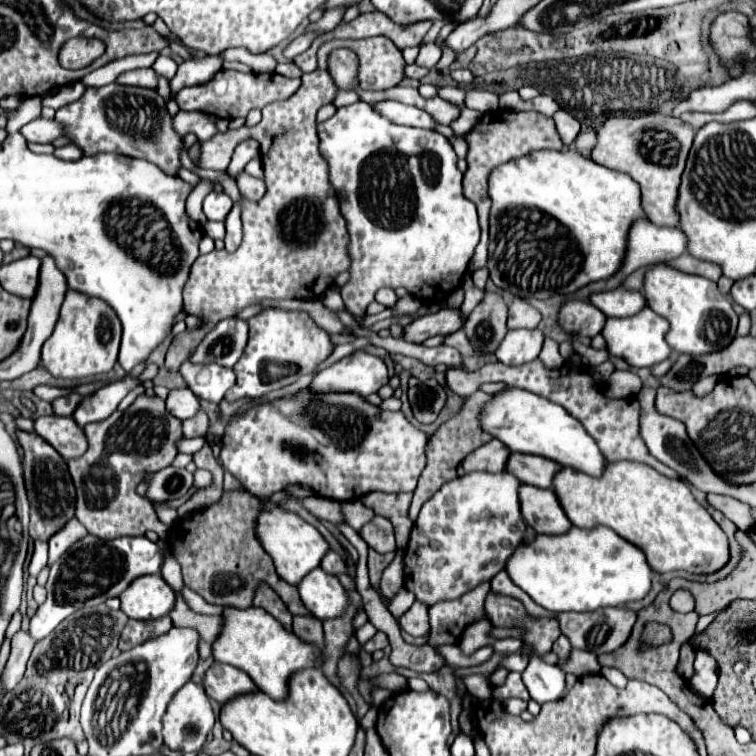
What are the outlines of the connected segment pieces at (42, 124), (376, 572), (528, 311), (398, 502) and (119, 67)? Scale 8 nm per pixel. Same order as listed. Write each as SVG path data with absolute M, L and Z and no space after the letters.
M37 117L31 123L27 123L21 129L21 133L29 143L53 143L55 139L65 135L65 127L55 119Z
M369 551L369 577L371 577L371 585L373 585L373 589L377 589L377 593L381 595L381 601L383 601L385 605L389 605L389 599L385 599L383 593L379 591L379 581L381 581L383 571L387 569L387 565L389 565L393 559L395 559L395 551L393 551L393 553L385 553L385 555L375 553L375 551Z
M515 297L509 303L509 329L519 329L519 327L535 329L539 321L541 321L541 313L533 305L529 305L525 299Z
M369 493L361 499L361 503L381 517L389 519L395 529L397 549L405 549L411 533L411 519L409 519L409 505L413 493Z
M147 53L147 55L141 55L141 57L125 57L125 59L117 59L117 61L111 61L109 65L103 65L101 69L85 75L81 79L81 83L85 87L103 87L103 85L109 85L113 83L123 71L131 71L131 69L139 69L139 67L151 67L153 61L157 59L159 53Z

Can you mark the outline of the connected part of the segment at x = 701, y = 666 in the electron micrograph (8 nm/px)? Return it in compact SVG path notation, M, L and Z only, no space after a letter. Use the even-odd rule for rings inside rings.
M697 651L695 657L695 675L691 677L691 689L699 695L709 699L717 687L717 663L715 659L705 653L705 651Z

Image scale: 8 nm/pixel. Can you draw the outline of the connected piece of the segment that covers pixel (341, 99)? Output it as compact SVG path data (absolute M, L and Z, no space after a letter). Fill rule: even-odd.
M339 91L335 95L335 99L333 99L333 105L335 107L343 107L343 105L349 105L349 103L355 103L355 101L359 101L357 93L353 93L353 91Z

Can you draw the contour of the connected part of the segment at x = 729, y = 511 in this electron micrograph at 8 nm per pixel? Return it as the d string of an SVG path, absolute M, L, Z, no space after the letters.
M707 495L707 503L713 509L721 511L727 519L731 519L743 531L747 531L749 525L753 525L753 519L749 515L751 507L737 501L737 499L731 499L731 497L725 497L725 495Z

